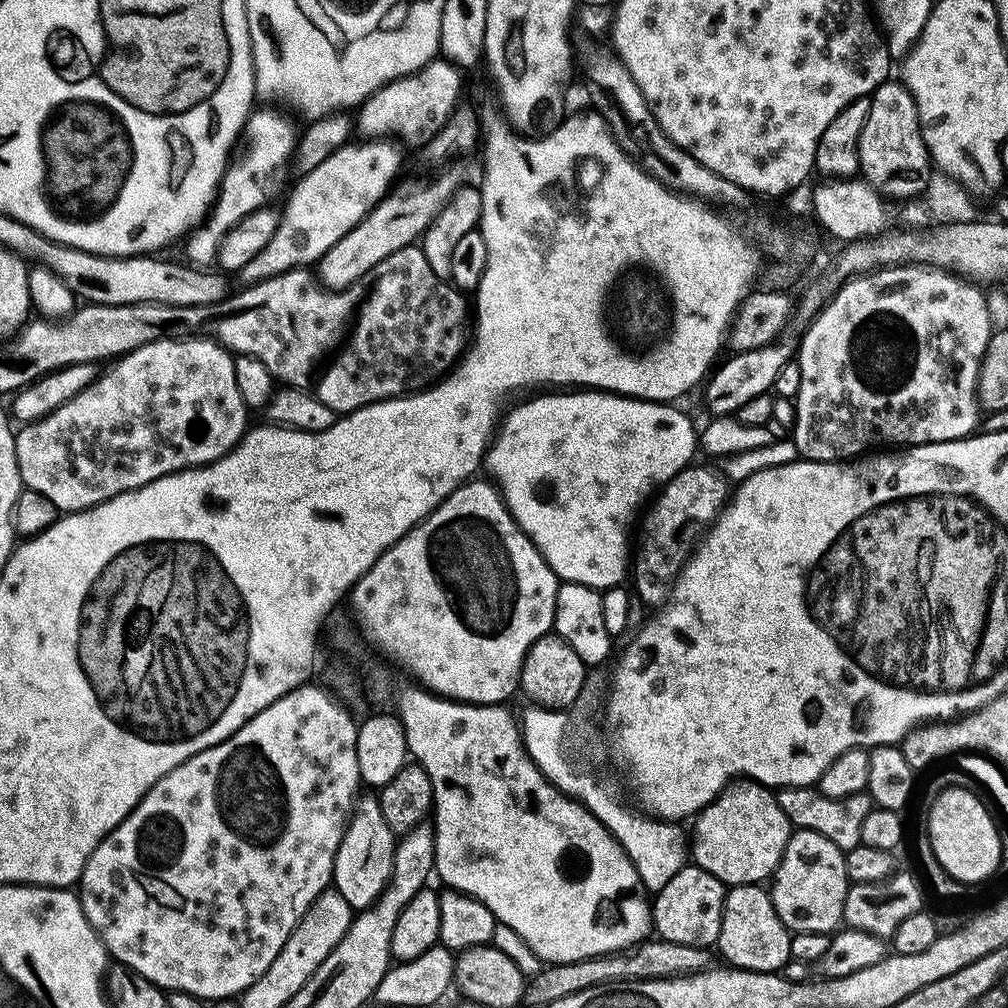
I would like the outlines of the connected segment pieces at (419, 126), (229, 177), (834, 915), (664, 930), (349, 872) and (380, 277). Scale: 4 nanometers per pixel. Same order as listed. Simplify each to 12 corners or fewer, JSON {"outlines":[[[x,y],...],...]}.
{"outlines":[[[437,58],[385,84],[354,120],[369,141],[427,149],[461,107]],[[253,111],[208,217],[187,237],[208,270],[224,236],[265,207],[298,128]],[[793,831],[770,881],[793,934],[844,924],[846,854]],[[689,866],[655,893],[663,943],[717,947],[729,885]],[[379,799],[357,803],[334,888],[357,913],[388,889],[398,836]],[[422,252],[345,292],[245,287],[215,339],[337,414],[452,371],[470,300]]]}

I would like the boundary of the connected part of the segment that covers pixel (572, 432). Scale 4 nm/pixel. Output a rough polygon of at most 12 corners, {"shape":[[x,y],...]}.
{"shape":[[595,390],[503,417],[486,472],[556,577],[629,579],[695,461],[672,404]]}

